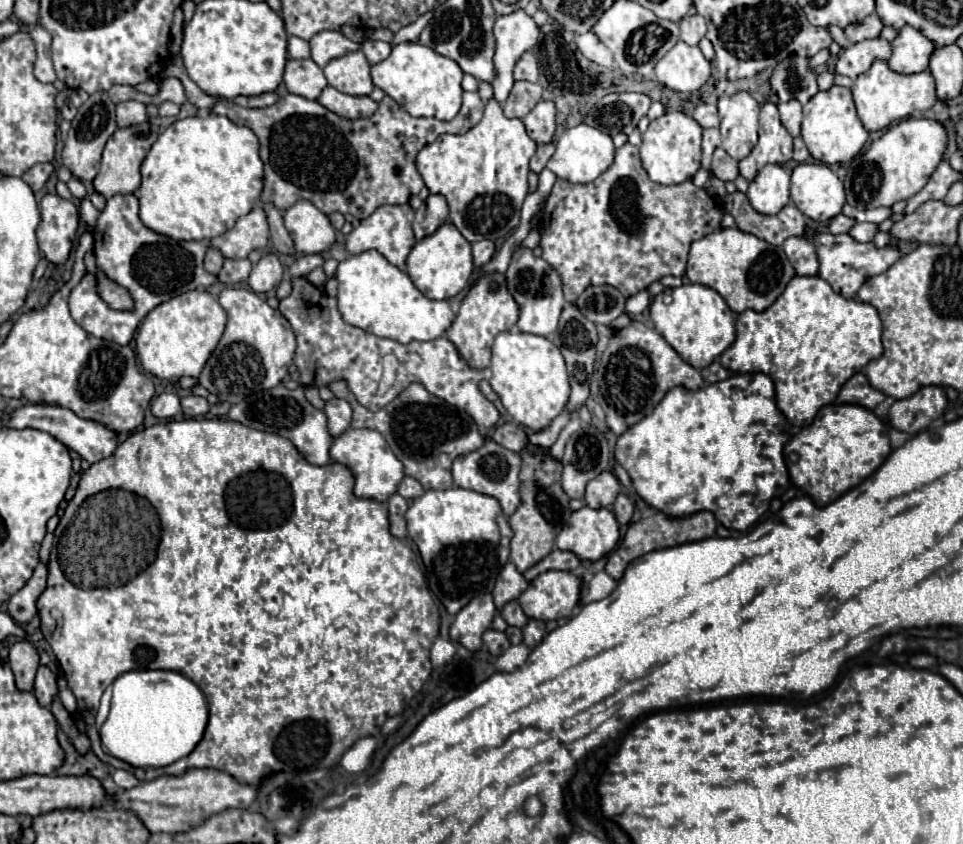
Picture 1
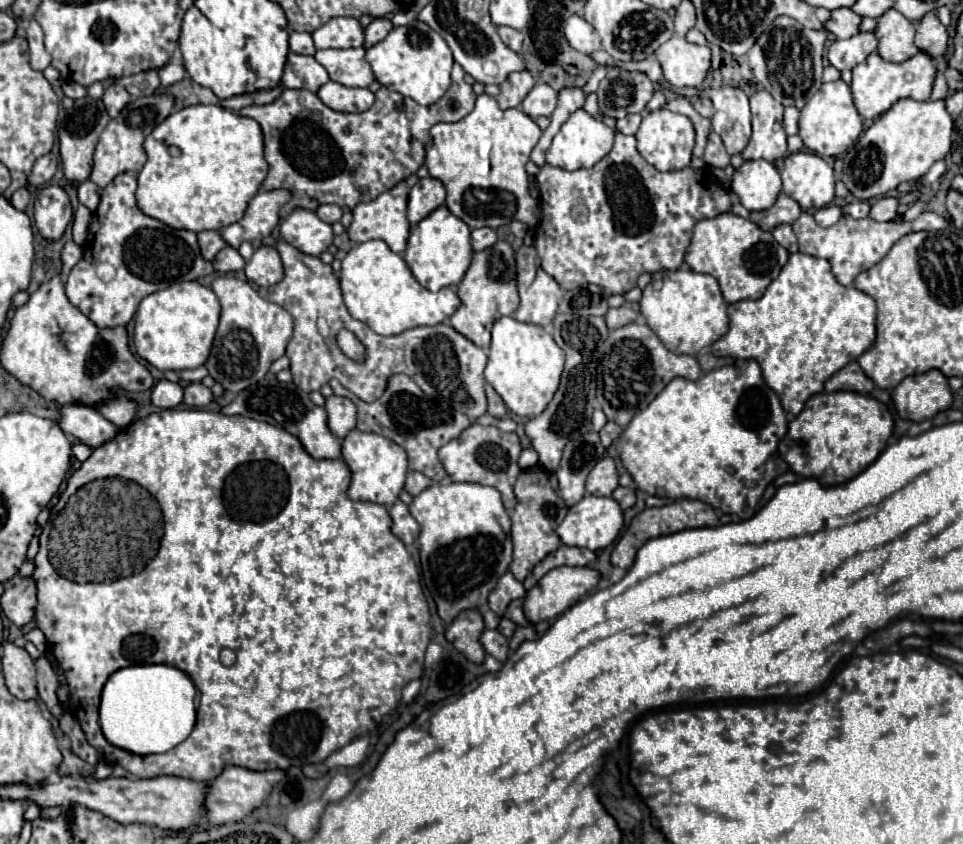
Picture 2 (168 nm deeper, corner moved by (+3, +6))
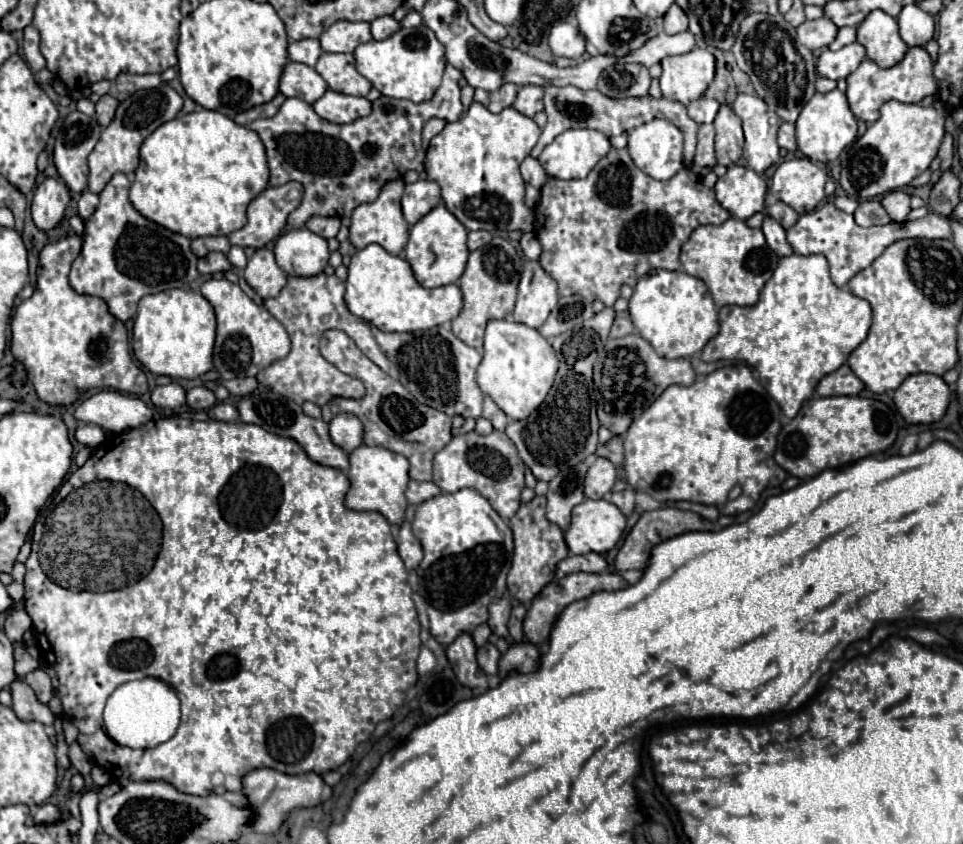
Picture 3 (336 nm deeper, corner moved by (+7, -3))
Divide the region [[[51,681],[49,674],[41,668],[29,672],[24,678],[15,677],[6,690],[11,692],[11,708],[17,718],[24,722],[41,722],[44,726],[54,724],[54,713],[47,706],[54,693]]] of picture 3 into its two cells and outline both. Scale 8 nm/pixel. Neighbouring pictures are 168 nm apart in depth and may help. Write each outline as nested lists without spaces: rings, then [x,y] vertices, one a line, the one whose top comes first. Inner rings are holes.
[[[37,668],[29,672],[29,674],[24,677],[24,680],[26,680],[27,684],[29,684],[35,692],[37,700],[42,702],[42,704],[48,705],[54,693],[49,674],[47,674],[45,670]]]
[[[16,676],[6,690],[11,692],[11,698],[13,698],[11,708],[15,711],[17,718],[24,722],[41,722],[44,726],[54,724],[54,713],[49,706],[37,700],[35,692],[24,678]]]

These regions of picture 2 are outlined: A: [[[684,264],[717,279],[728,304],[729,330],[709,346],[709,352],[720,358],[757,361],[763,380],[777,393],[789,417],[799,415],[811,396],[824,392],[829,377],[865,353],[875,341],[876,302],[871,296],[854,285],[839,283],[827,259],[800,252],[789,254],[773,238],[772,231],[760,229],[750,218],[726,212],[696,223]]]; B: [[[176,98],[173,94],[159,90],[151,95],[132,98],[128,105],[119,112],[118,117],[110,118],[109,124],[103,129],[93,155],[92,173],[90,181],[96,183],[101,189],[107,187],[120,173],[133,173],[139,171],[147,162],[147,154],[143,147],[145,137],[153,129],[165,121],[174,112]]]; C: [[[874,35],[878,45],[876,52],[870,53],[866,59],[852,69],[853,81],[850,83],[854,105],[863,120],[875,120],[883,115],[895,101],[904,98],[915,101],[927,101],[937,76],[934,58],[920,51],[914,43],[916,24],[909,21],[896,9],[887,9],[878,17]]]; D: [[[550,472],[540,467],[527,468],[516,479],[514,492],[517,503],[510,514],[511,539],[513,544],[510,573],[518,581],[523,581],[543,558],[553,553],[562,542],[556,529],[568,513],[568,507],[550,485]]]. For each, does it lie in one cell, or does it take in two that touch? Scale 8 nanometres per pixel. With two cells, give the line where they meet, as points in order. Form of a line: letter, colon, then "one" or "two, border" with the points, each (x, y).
A: two, border (789, 254), (778, 274), (758, 298), (745, 298), (728, 304)
B: one
C: two, border (919, 50), (912, 56), (899, 62), (885, 60), (875, 52)
D: one

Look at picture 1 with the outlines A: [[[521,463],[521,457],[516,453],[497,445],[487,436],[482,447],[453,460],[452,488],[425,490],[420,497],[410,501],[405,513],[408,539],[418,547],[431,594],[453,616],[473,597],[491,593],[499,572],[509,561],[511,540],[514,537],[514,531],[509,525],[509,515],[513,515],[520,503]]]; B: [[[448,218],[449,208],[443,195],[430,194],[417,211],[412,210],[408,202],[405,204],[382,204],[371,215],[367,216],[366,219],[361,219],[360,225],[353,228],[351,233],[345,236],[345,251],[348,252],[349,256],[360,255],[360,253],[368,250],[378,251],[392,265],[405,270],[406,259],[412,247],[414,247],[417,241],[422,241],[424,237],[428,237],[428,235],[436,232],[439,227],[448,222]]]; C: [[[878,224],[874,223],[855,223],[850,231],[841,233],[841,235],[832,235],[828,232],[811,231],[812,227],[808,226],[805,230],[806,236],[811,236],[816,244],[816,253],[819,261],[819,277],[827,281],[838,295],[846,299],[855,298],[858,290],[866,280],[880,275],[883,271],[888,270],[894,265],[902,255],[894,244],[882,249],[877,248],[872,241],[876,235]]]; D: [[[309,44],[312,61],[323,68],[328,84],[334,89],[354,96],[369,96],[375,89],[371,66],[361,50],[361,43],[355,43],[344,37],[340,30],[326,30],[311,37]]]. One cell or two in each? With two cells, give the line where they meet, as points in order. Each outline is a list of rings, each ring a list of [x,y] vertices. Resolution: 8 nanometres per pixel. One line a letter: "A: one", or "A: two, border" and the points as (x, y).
A: two, border (453, 486), (493, 496), (499, 502), (501, 510), (508, 516)
B: two, border (415, 211), (411, 227), (413, 235), (417, 240)
C: two, border (846, 234), (849, 234), (859, 242), (871, 242)
D: two, border (360, 49), (358, 48), (332, 58), (322, 67)

